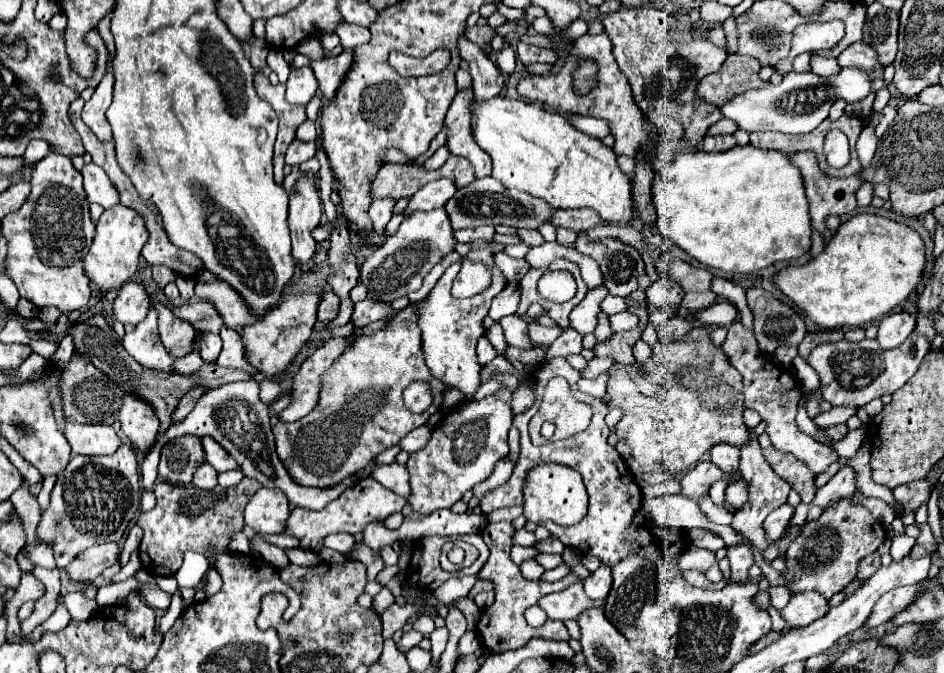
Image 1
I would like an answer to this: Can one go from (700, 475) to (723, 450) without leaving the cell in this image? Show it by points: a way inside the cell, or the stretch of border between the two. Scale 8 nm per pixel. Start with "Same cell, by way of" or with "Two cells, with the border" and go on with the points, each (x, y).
Two cells, with the border (709, 462), (712, 462), (714, 463), (714, 465), (717, 465), (722, 471), (724, 471), (725, 474), (734, 474), (739, 472)

